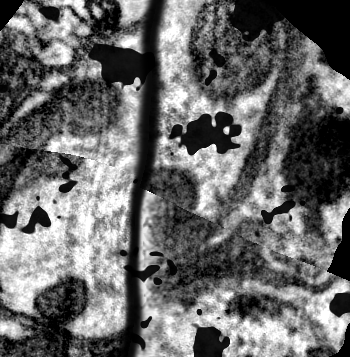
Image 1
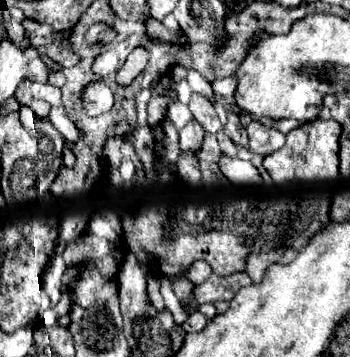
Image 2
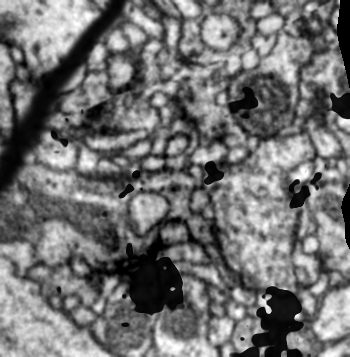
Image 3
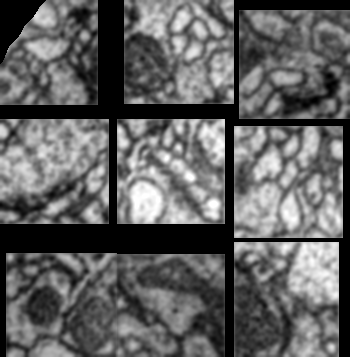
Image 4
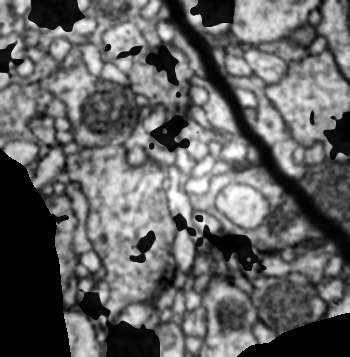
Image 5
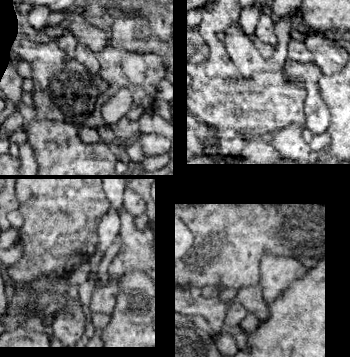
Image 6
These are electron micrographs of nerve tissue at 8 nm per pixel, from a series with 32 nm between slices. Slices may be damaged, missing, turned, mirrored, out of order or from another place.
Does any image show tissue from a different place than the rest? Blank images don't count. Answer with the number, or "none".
1

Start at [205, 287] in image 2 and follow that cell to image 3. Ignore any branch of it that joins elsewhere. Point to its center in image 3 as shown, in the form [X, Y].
[59, 281]

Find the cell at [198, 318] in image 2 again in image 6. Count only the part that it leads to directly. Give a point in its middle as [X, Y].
[226, 344]

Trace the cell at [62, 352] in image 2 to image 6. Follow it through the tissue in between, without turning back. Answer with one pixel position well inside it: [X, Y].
[104, 299]

